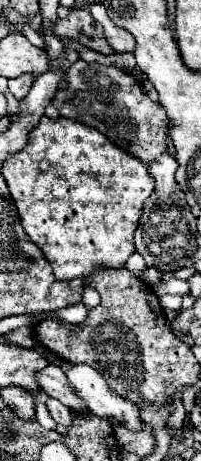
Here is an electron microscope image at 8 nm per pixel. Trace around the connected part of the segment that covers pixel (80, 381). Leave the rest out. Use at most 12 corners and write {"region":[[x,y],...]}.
{"region":[[95,368],[65,376],[95,416],[141,430],[139,408],[115,394]]}

